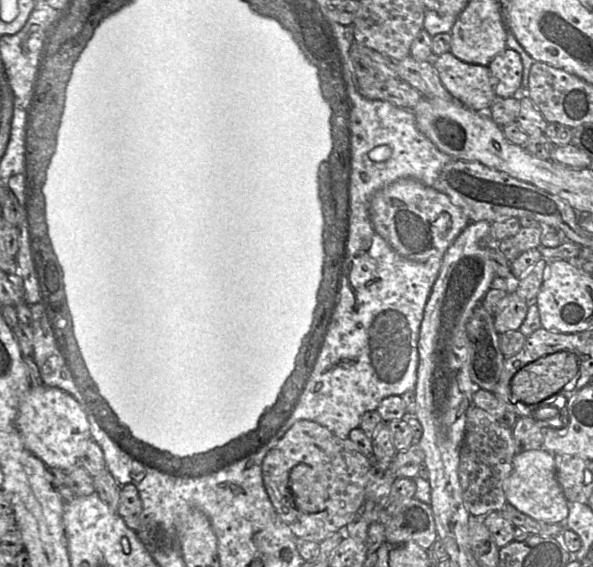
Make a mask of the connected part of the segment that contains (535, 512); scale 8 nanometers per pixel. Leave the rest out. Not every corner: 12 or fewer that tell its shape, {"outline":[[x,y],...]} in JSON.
{"outline":[[517,453],[505,482],[507,503],[562,525],[568,500],[554,455]]}

